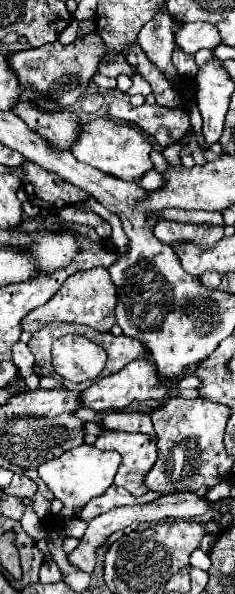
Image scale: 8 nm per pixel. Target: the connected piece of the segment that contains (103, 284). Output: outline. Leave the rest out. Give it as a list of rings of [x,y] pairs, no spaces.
[[[93,267],[87,271],[77,271],[75,275],[67,277],[63,287],[49,299],[45,305],[33,309],[23,321],[23,331],[35,333],[39,327],[51,321],[61,323],[81,323],[87,327],[93,327],[97,331],[111,331],[115,325],[115,303],[117,303],[117,291],[113,287],[113,281],[109,279],[109,271],[105,267]]]

